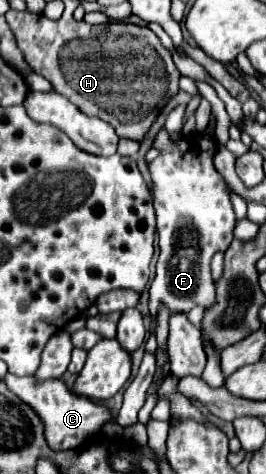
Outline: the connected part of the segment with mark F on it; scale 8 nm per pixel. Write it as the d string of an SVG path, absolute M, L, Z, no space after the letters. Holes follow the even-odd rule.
M160 130L156 138L152 140L152 148L160 152L156 160L148 164L150 176L152 176L152 198L154 198L154 210L156 210L156 232L158 232L158 246L160 246L160 258L156 264L156 278L150 286L150 296L148 296L148 308L150 308L150 318L154 322L154 330L145 343L145 351L154 353L157 349L156 341L156 321L160 306L168 308L168 314L188 314L194 306L202 306L208 310L216 302L216 288L214 280L210 274L210 260L216 252L224 252L230 242L232 242L232 232L236 226L236 216L232 210L230 194L226 190L224 178L218 174L214 168L214 156L216 156L216 140L210 136L204 136L202 132L194 132L190 136L182 136L180 140L172 140L168 130ZM190 228L192 232L184 234L182 230Z

